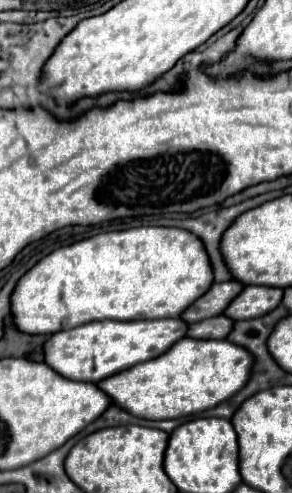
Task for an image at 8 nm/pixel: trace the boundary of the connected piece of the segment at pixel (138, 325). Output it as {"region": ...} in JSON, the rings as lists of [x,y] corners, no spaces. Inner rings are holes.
{"region":[[[160,318],[160,320],[100,320],[76,326],[54,334],[44,344],[46,364],[58,374],[80,382],[100,382],[112,374],[132,368],[140,362],[152,360],[170,350],[188,332],[188,322],[182,318]]]}

